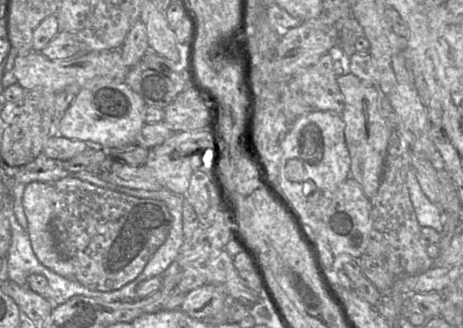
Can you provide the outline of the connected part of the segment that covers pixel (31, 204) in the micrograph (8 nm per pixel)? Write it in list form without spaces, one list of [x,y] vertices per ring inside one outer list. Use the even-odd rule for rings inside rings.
[[[37,181],[28,183],[22,202],[28,221],[27,232],[38,260],[55,273],[74,278],[74,266],[58,251],[51,227],[55,203],[53,184]]]

